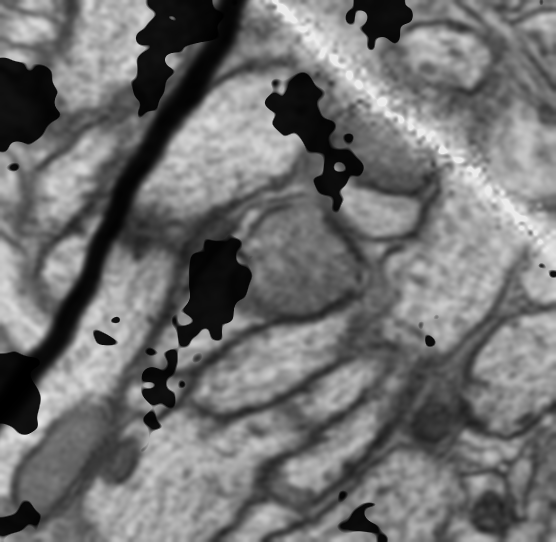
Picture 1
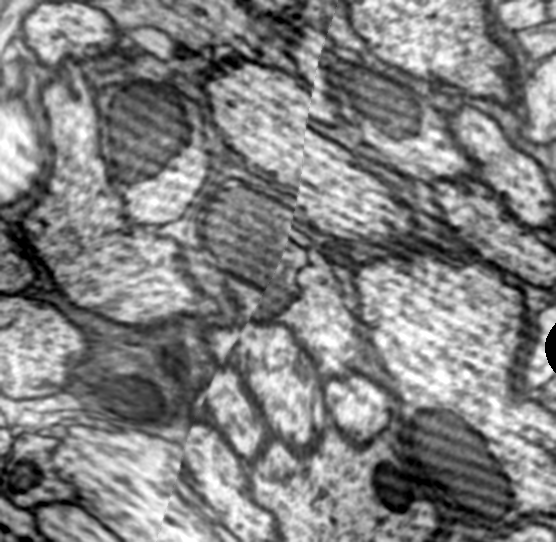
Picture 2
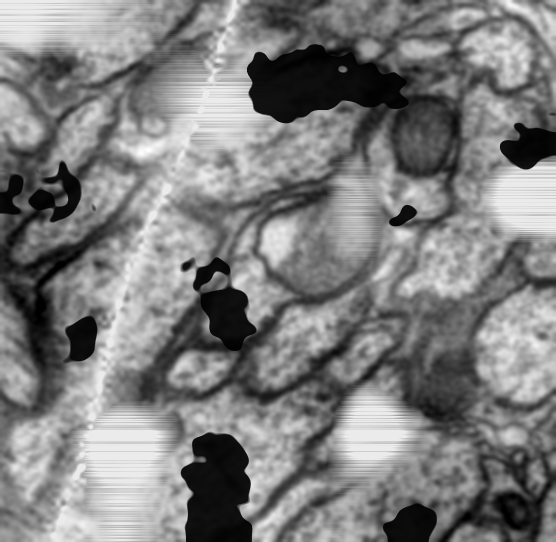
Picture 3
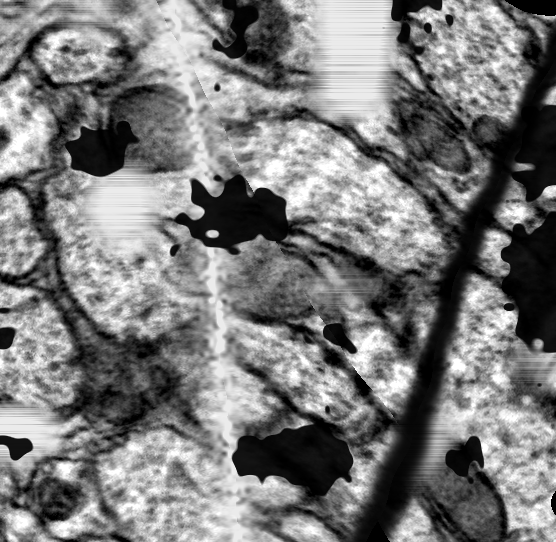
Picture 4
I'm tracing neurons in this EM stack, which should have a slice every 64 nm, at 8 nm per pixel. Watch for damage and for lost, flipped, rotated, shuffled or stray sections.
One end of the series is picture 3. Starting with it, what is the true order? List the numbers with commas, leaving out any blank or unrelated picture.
3, 2, 1, 4

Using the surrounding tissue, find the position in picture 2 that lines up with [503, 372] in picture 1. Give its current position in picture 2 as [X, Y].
[41, 347]

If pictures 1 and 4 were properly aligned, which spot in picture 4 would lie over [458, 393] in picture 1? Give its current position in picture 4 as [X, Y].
[88, 375]

